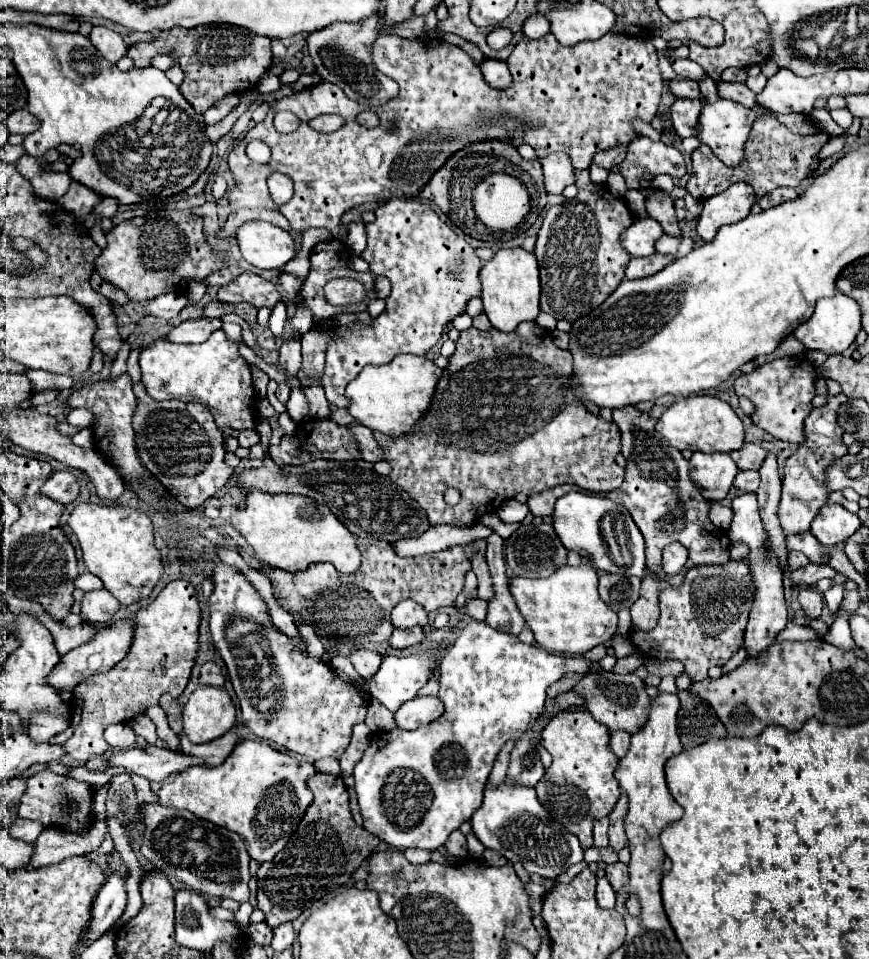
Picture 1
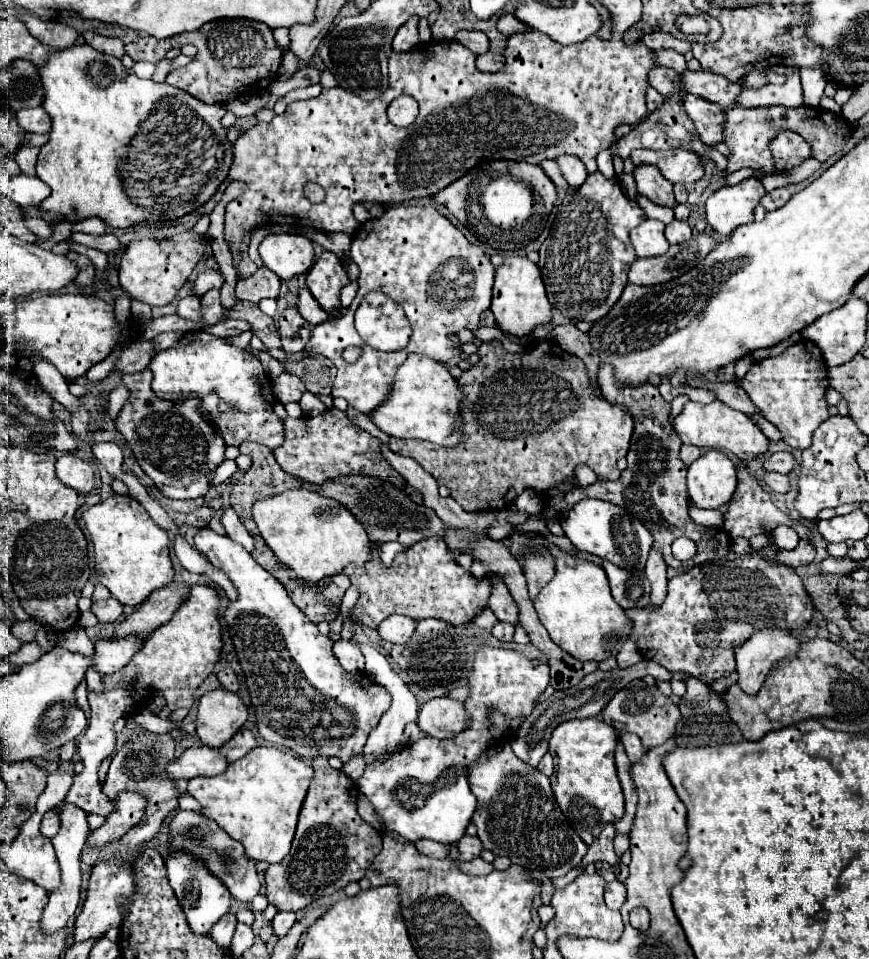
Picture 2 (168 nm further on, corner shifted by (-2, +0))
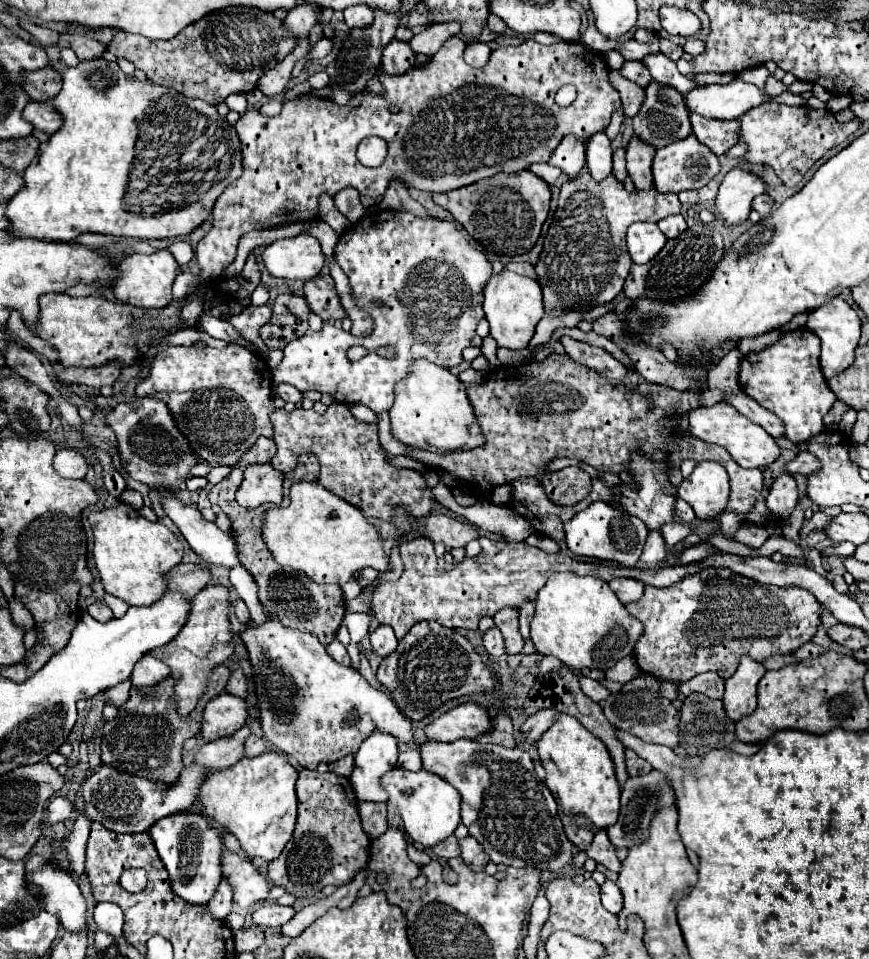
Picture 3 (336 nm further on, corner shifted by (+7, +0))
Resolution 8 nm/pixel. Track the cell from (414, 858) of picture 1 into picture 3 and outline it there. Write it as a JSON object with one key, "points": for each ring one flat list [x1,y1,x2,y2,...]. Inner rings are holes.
{"points":[[450,835,446,841,438,843,432,847,432,853,440,859,450,859,450,857,458,857,460,855,460,847,458,847,458,839,454,835]]}

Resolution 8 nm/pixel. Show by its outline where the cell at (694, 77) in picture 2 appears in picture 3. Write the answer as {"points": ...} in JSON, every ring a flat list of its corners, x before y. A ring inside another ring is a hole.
{"points":[[658,53,658,55,648,55,642,63,650,69,650,75,652,75,654,81,678,89,678,93,682,93,684,97,686,97,692,89,700,87,694,79,682,75,682,73,676,69,676,63,674,63,672,59,668,59,668,57,664,57,662,53]]}

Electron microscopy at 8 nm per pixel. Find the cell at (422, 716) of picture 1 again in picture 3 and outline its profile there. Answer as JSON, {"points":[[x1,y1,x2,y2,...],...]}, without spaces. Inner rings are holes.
{"points":[[462,703,432,723,426,725,424,733,432,741,448,743,456,739,474,739,480,733,488,733,492,729,488,713,476,703]]}

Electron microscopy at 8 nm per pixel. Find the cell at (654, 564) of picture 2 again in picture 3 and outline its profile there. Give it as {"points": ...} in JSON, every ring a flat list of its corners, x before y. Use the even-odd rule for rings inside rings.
{"points":[[650,531,646,547,644,547,642,557,640,557,640,563,662,563,664,559,666,559,664,539,656,531]]}

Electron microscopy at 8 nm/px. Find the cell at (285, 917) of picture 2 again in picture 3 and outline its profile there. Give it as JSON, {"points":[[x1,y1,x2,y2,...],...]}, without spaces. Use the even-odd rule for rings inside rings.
{"points":[[266,903,264,907,260,907,260,909,256,909,252,913,252,919,260,927,280,929,292,915,294,915,294,909,292,907,280,907,276,903]]}

